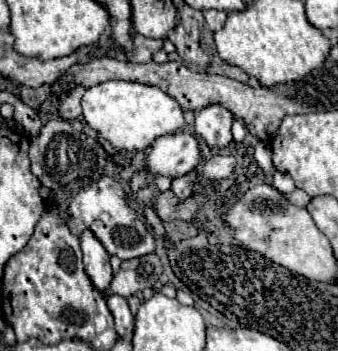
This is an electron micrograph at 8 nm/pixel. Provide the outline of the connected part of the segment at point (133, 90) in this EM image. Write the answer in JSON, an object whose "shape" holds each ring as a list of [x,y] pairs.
{"shape":[[[109,80],[97,84],[83,94],[81,106],[85,122],[119,150],[145,150],[155,138],[175,134],[185,126],[183,110],[177,106],[177,100],[169,98],[161,88],[141,82]]]}

